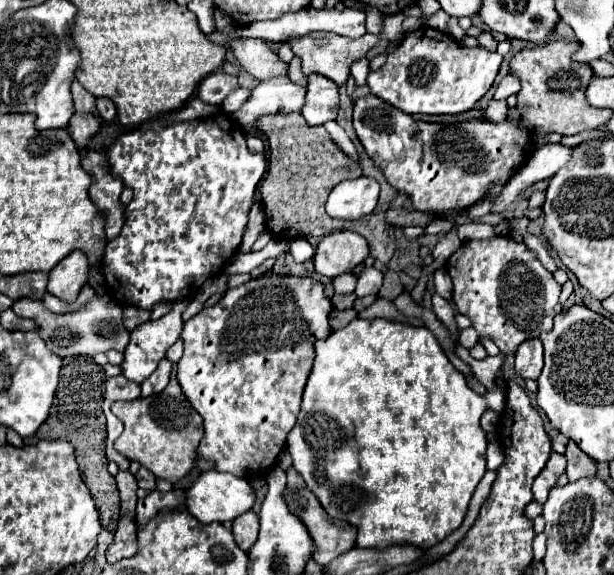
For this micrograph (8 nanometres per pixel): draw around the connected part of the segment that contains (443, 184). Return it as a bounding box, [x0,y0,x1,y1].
[354,94,532,214]

